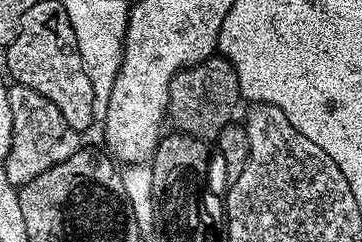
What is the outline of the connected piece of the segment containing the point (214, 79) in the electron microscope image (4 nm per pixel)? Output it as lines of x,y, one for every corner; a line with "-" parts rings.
214,54
199,62
194,68
185,68
177,72
169,87
168,119
173,120
172,127
179,132
186,132
206,142
216,141
223,126
233,119
237,100
242,99
239,82
231,62
220,54

